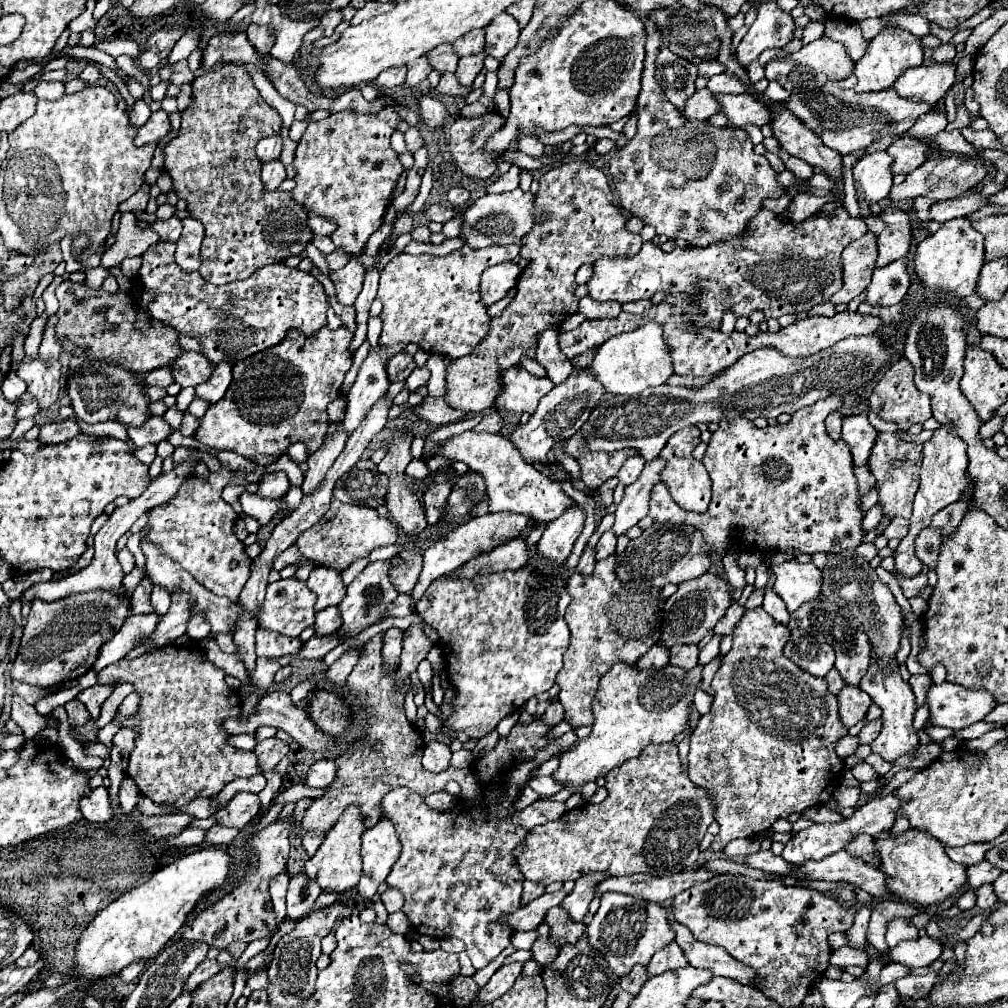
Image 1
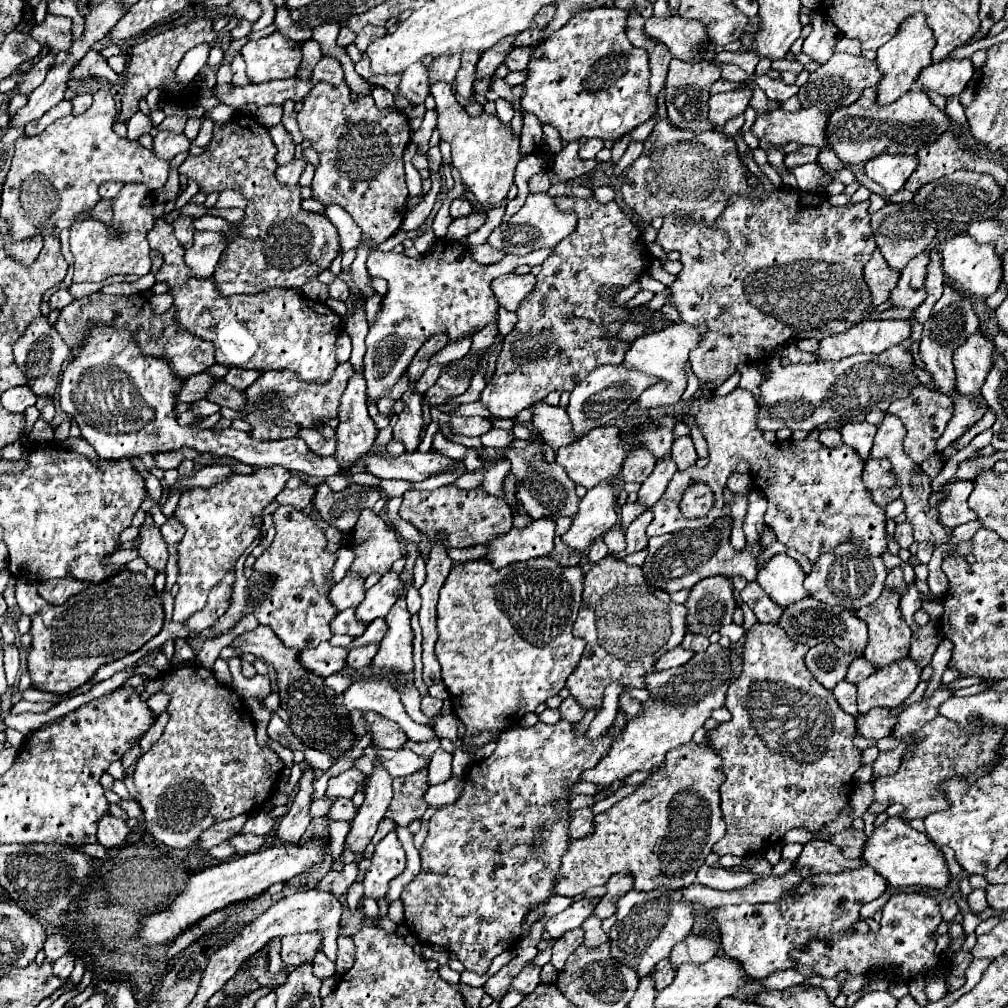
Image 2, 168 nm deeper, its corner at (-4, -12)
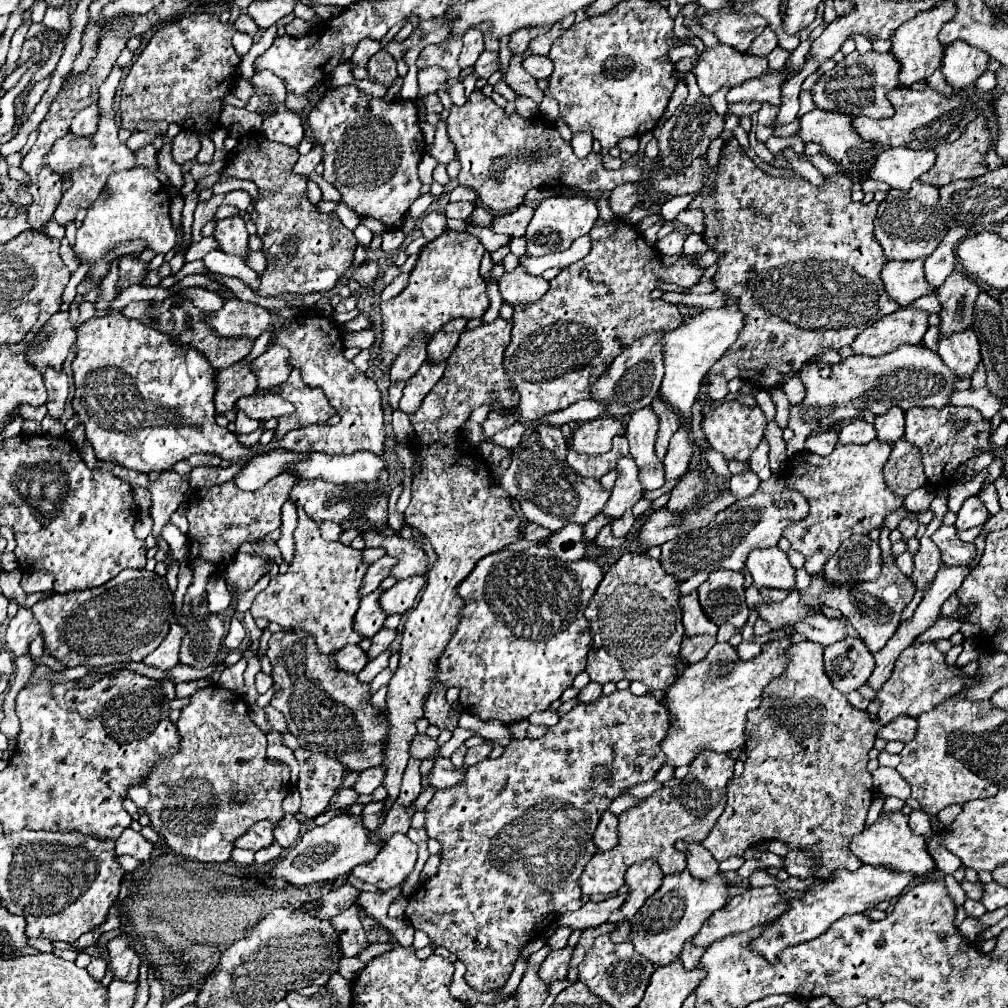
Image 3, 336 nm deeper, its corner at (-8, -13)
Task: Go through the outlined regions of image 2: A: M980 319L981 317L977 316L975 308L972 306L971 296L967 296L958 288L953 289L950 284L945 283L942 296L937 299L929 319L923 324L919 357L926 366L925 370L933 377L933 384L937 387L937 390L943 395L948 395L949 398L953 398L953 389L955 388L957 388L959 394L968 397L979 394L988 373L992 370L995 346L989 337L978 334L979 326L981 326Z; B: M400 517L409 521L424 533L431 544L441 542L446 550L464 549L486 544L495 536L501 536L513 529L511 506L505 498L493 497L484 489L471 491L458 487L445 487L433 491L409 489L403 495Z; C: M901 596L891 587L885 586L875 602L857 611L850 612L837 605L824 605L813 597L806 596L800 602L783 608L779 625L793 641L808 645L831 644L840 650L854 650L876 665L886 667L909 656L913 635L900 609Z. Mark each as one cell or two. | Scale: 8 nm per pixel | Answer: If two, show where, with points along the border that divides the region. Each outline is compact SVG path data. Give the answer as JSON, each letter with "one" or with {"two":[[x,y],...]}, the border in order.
{"A":{"two":[[977,332],[970,334],[952,354],[951,360],[956,387]]},"B":"one","C":{"two":[[853,612],[865,623],[867,629],[867,642],[863,649],[863,655]]}}

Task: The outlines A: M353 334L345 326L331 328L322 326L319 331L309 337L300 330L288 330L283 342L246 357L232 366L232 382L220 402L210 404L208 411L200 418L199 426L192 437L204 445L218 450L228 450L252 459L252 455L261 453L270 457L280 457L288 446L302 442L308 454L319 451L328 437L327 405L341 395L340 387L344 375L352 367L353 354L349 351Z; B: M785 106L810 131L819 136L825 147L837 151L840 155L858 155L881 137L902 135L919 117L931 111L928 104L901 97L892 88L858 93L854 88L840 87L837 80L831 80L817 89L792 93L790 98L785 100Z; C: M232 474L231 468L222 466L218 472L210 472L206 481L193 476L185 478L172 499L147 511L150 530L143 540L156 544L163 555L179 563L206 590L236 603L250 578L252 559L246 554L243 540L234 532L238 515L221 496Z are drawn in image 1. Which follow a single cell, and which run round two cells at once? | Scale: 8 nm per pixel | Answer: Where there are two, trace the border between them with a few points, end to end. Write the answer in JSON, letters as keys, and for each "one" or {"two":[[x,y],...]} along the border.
{"A":"one","B":"one","C":"one"}

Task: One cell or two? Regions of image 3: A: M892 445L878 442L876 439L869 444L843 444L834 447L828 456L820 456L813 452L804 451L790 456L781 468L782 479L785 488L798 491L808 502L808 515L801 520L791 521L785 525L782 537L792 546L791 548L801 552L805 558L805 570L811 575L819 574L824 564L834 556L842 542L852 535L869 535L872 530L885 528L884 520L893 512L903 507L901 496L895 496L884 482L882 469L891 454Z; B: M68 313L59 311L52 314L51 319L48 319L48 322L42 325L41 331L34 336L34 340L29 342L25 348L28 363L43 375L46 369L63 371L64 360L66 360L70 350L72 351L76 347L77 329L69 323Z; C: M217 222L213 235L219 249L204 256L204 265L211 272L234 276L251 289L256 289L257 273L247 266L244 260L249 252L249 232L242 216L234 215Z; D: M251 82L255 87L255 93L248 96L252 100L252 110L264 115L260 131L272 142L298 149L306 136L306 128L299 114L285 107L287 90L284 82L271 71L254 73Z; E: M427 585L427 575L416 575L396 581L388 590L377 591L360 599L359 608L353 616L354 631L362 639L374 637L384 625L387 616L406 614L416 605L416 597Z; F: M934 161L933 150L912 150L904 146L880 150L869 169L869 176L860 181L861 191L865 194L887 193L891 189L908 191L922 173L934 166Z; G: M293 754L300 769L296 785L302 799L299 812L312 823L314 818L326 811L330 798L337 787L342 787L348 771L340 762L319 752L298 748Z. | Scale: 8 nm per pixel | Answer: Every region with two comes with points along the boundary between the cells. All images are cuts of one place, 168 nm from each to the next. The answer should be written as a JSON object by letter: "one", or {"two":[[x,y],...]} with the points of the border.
{"A":"one","B":"one","C":{"two":[[218,249],[235,253],[243,259]]},"D":"one","E":{"two":[[383,590],[379,594],[377,601],[379,607],[387,615]]},"F":{"two":[[868,176],[884,181],[891,188]]},"G":"one"}

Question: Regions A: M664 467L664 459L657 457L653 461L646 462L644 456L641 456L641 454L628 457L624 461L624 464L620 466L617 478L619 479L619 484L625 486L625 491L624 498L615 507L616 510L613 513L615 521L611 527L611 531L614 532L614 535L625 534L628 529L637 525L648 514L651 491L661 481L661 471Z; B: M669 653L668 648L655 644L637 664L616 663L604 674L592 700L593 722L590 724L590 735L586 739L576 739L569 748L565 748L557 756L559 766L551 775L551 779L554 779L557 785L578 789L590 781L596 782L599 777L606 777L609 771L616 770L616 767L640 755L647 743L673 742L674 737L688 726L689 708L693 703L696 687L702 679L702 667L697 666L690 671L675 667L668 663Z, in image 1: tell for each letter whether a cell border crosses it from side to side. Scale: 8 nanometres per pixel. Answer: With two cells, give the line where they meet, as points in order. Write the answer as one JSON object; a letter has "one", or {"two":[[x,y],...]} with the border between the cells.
{"A":{"two":[[646,462],[637,478],[625,486]]},"B":{"two":[[669,664],[665,664],[657,669],[643,669],[636,665]]}}

